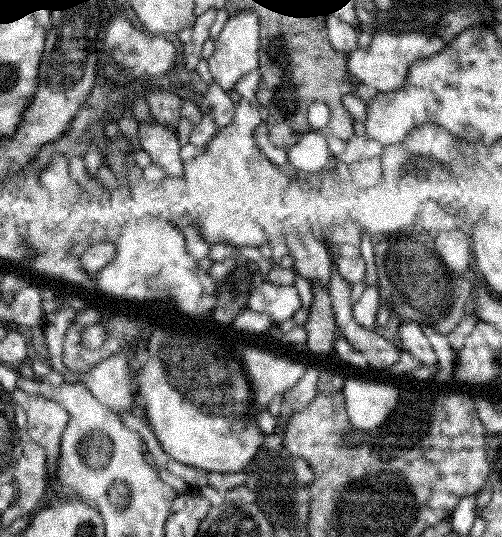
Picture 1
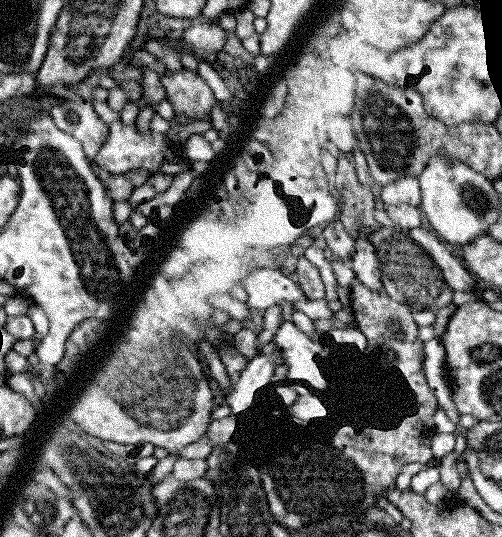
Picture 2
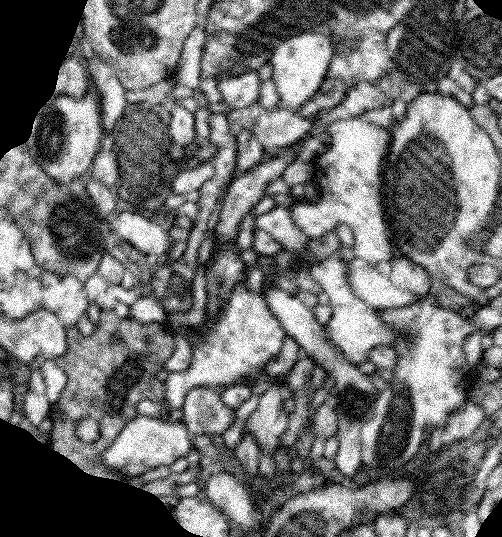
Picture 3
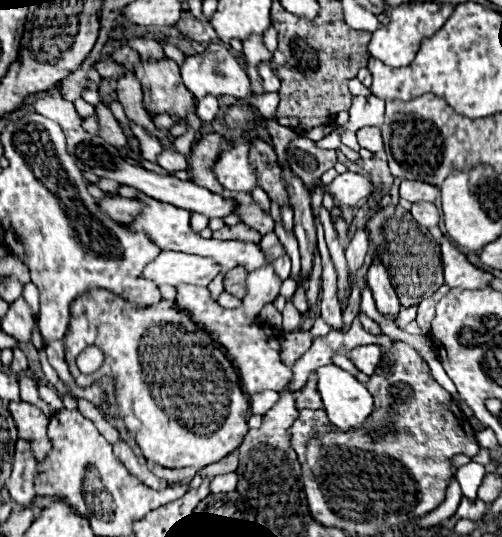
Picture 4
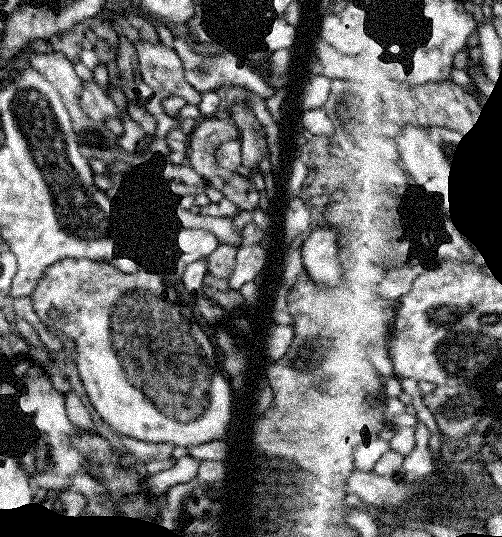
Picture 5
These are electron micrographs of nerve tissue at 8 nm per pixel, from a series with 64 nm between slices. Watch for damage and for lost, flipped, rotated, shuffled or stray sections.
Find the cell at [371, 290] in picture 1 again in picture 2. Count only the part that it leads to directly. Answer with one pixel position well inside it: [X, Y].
[340, 243]

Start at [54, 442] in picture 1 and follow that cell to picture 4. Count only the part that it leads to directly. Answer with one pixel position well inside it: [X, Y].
[33, 425]

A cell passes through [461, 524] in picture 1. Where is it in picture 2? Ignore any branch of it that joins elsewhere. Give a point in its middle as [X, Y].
[422, 480]

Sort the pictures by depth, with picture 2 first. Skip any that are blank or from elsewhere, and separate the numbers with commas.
2, 5, 4, 3, 1

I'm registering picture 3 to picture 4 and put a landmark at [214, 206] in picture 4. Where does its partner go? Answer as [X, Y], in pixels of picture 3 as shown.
[300, 317]

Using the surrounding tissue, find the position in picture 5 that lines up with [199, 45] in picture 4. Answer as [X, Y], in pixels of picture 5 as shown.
[205, 48]

